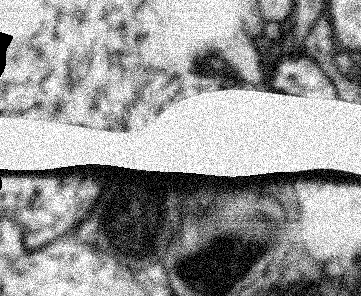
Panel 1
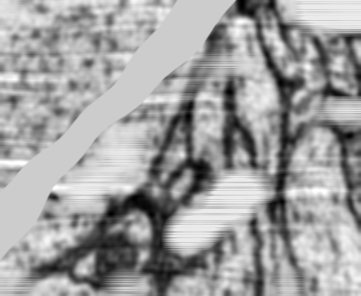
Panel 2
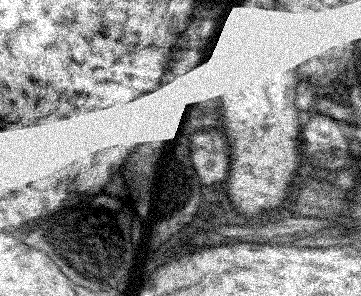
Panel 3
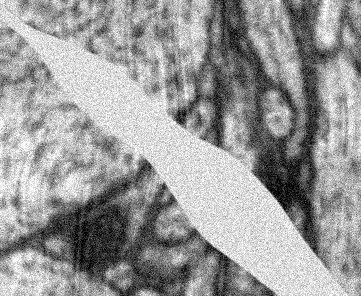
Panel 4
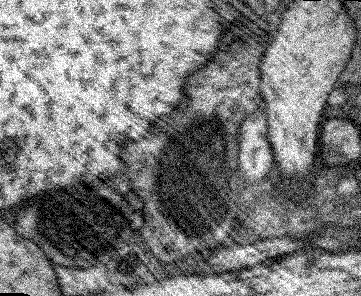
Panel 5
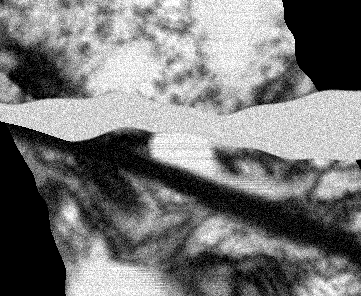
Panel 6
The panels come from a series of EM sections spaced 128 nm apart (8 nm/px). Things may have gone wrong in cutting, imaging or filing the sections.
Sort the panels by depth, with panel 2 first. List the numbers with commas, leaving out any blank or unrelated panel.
2, 4, 1, 6, 3, 5

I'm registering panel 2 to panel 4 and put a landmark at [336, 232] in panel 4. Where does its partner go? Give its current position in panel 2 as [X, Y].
[319, 280]

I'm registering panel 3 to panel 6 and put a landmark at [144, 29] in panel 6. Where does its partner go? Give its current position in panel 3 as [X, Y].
[81, 88]

